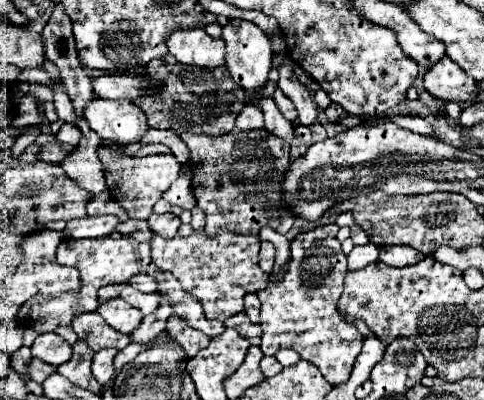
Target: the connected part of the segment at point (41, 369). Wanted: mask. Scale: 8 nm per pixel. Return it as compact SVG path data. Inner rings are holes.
M33 359L33 361L29 361L29 365L27 365L27 375L29 375L29 379L33 379L33 381L37 381L37 383L43 383L51 373L55 373L57 371L57 367L53 367L53 365L47 365L47 363L43 363L43 361L39 361L39 359Z

